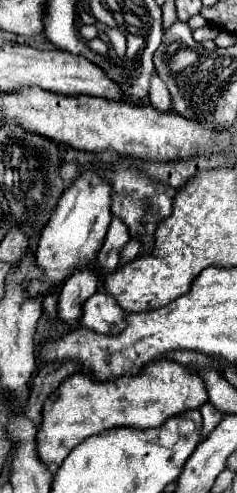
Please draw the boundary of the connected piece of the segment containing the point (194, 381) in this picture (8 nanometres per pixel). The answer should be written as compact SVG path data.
M153 361L141 375L121 375L103 383L89 381L83 373L67 377L45 401L43 425L37 433L39 457L45 463L63 463L75 445L109 427L149 429L177 413L199 409L209 403L207 387L199 373L177 361Z

